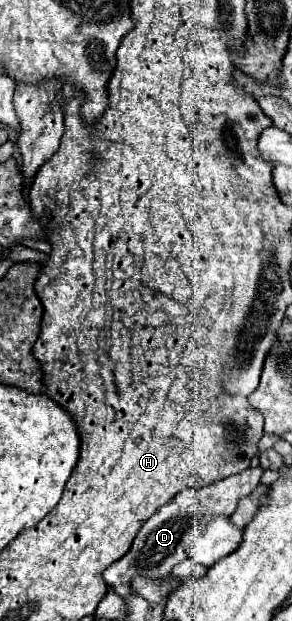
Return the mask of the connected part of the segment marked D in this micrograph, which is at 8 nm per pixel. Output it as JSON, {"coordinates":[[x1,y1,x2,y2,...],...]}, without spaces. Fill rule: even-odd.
{"coordinates":[[246,468,240,474,232,474,228,478,222,478,220,482,208,484,204,488,190,488,184,490,180,494,174,496,172,502,168,502,166,506,162,506,154,516,150,516,144,526,140,528,138,536,134,538,132,548,128,550,126,556,122,556,118,562,114,562,114,566,110,566,104,572,104,580,116,590,118,596,126,596,130,592,130,580,136,576,146,576,146,578,160,578,170,574,170,570,182,562,188,556,188,530,204,518,210,520,214,516,230,516,236,510,236,504,240,498,252,494,252,490,260,484,260,476,262,476,262,468]]}

